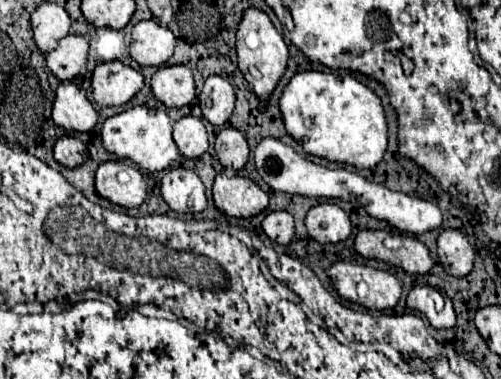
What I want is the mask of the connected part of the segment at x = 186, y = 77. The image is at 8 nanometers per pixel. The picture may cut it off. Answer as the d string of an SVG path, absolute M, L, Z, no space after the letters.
M161 66L151 78L151 88L153 88L155 98L169 108L187 106L195 98L195 78L187 66Z

